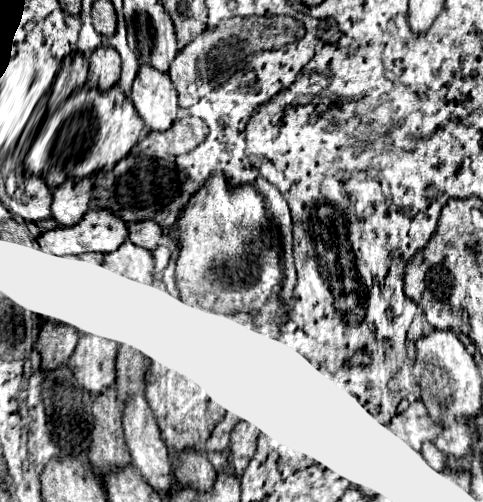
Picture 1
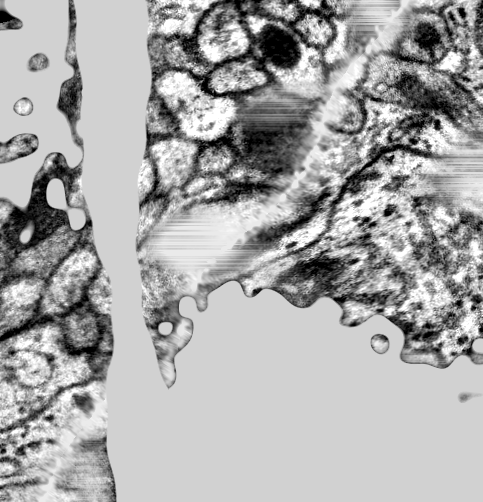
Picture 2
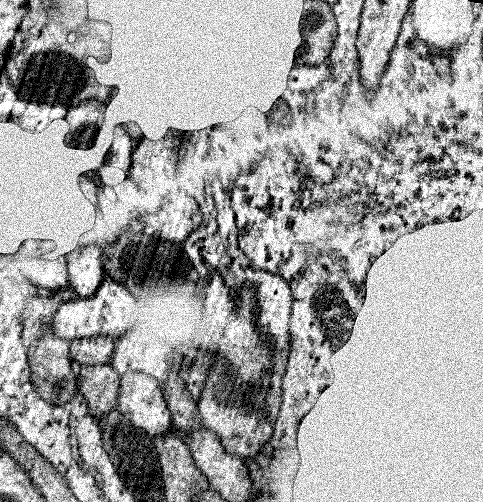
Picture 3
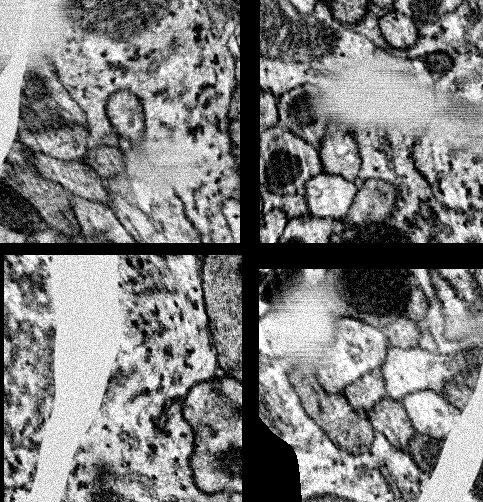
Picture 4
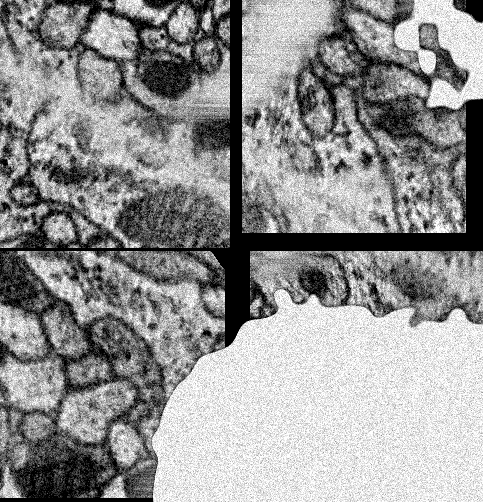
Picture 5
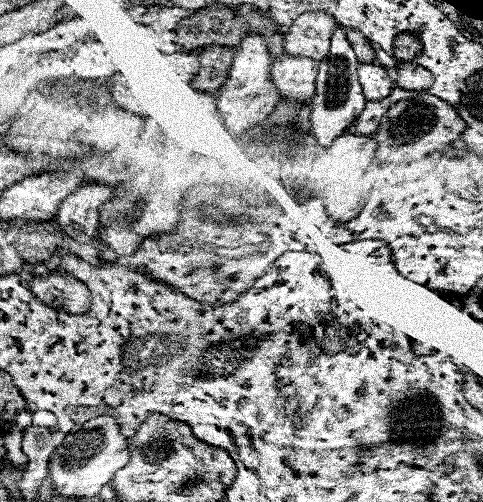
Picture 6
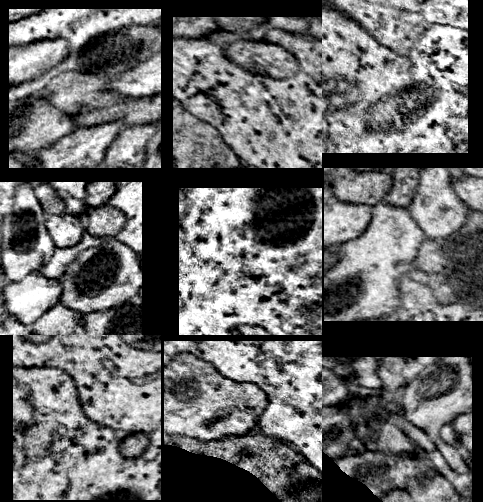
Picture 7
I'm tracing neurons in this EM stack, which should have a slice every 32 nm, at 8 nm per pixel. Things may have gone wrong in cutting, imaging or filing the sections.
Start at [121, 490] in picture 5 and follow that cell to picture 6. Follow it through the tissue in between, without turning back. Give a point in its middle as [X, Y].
[337, 100]

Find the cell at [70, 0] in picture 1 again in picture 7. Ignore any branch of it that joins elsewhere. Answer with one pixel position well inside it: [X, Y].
[98, 192]

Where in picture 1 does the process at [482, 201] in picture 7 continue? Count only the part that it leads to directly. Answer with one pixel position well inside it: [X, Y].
[70, 202]

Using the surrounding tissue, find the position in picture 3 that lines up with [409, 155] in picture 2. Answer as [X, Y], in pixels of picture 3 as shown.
[250, 182]

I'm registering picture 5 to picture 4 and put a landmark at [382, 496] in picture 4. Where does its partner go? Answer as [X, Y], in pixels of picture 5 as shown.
[90, 263]

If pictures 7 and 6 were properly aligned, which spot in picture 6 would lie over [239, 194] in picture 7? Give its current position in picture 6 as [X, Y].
[362, 417]

